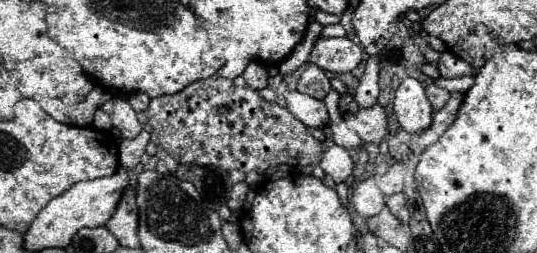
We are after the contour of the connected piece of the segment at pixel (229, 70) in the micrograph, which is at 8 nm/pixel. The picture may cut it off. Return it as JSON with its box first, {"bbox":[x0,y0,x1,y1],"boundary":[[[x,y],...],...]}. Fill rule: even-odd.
{"bbox":[218,59,250,79],"boundary":[[[232,59],[232,61],[226,61],[218,73],[220,73],[222,77],[234,79],[234,77],[238,77],[238,75],[244,71],[244,67],[248,65],[248,61],[250,61],[250,59]]]}

